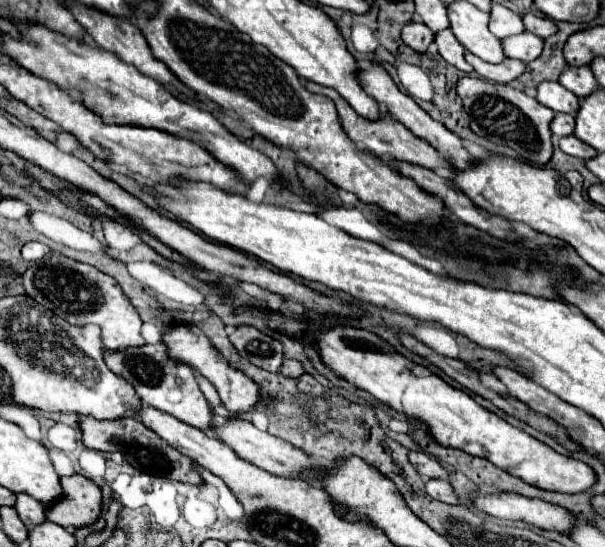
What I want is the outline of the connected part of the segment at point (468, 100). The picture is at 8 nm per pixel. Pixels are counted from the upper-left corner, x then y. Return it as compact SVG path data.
M461 78L457 84L457 94L463 102L465 112L471 118L471 130L477 136L489 138L497 146L507 146L519 154L531 166L545 166L553 156L553 142L551 142L551 120L555 112L535 98L519 92L511 86L485 82L479 78Z

